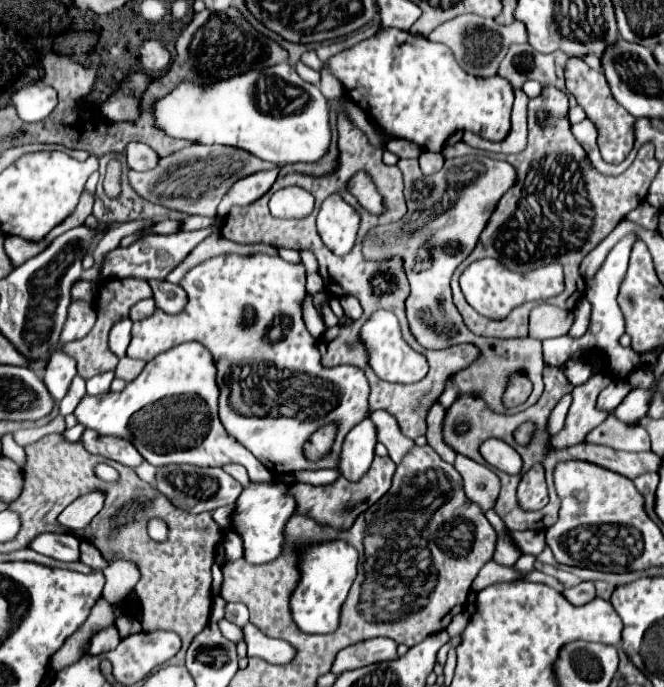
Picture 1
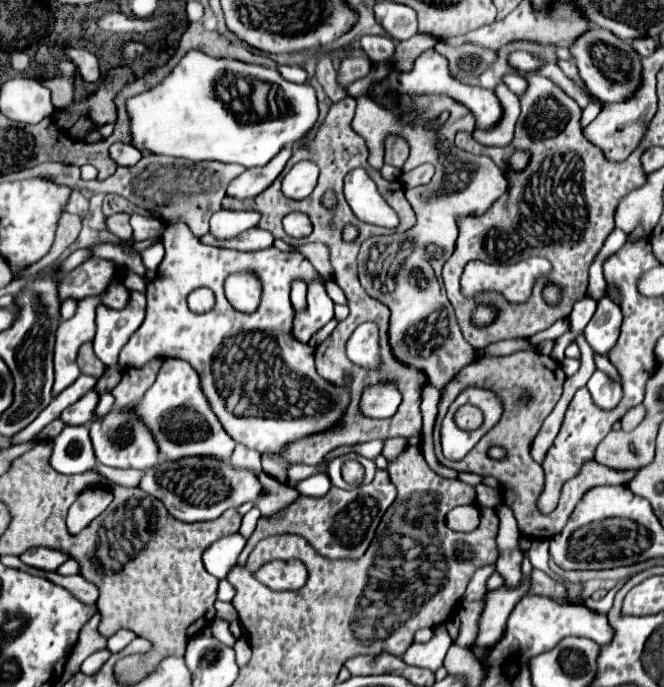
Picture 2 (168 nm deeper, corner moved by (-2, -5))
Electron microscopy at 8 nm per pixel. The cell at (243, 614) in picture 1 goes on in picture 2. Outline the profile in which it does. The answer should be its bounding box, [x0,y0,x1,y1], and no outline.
[215,600,239,622]

